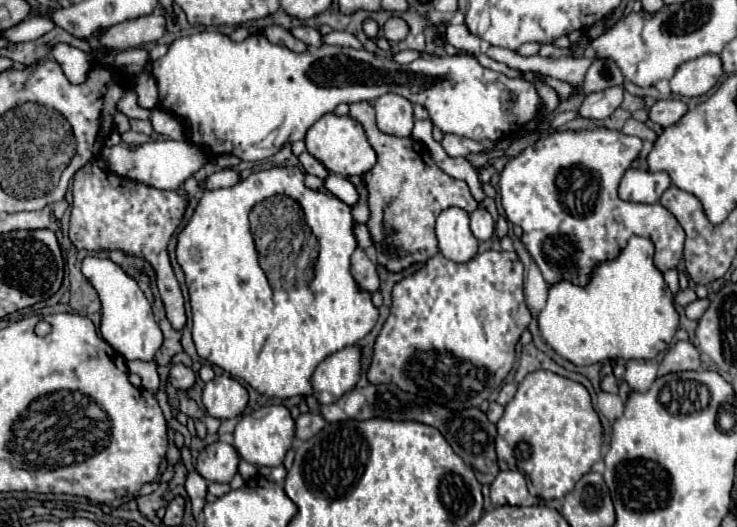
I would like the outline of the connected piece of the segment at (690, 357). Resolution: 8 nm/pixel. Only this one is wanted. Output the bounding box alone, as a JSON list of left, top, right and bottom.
[657,342,701,376]

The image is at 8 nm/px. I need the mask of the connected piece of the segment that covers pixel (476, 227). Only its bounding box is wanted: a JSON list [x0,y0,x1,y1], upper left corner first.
[471,208,495,242]

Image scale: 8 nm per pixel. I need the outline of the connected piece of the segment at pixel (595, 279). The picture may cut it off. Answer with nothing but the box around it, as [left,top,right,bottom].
[539,236,679,366]

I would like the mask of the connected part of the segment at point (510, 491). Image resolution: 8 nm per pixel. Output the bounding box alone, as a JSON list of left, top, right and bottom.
[491,470,539,506]

